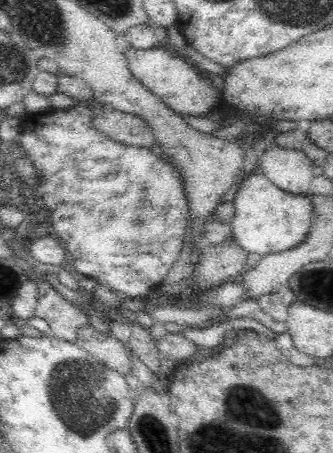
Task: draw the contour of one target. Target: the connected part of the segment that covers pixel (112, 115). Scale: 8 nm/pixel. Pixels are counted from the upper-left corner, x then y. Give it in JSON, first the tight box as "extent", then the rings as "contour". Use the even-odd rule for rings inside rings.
{"extent":[92,108,157,148],"contour":[[[108,108],[93,116],[92,123],[99,133],[128,147],[151,148],[157,143],[153,129],[142,118],[130,112]]]}

